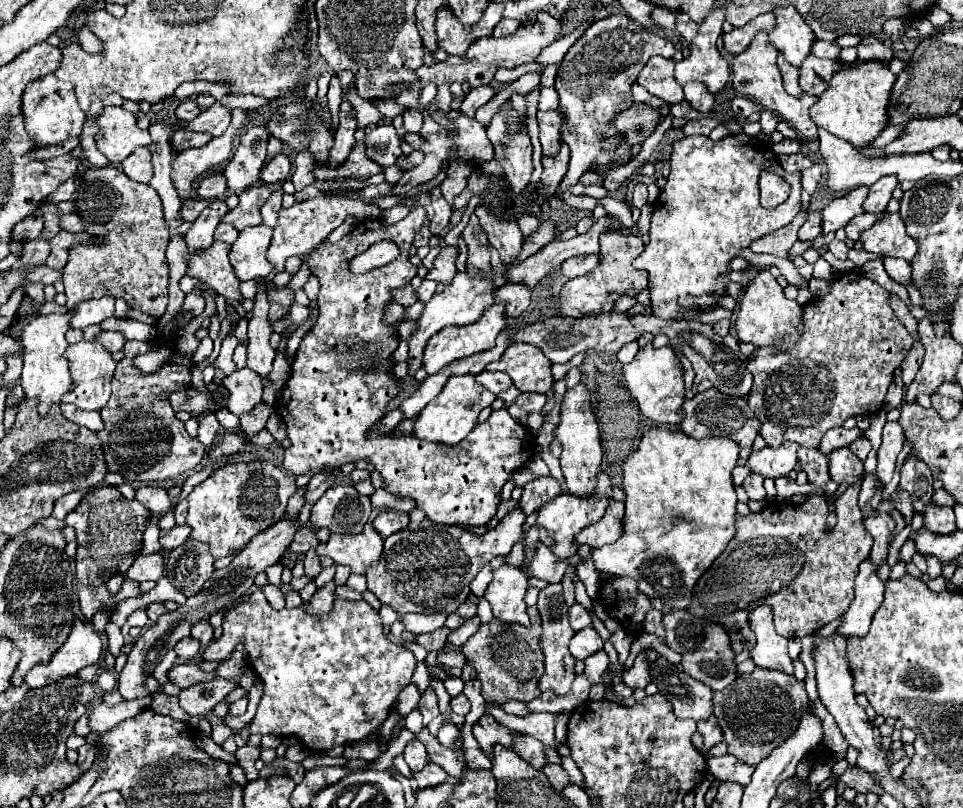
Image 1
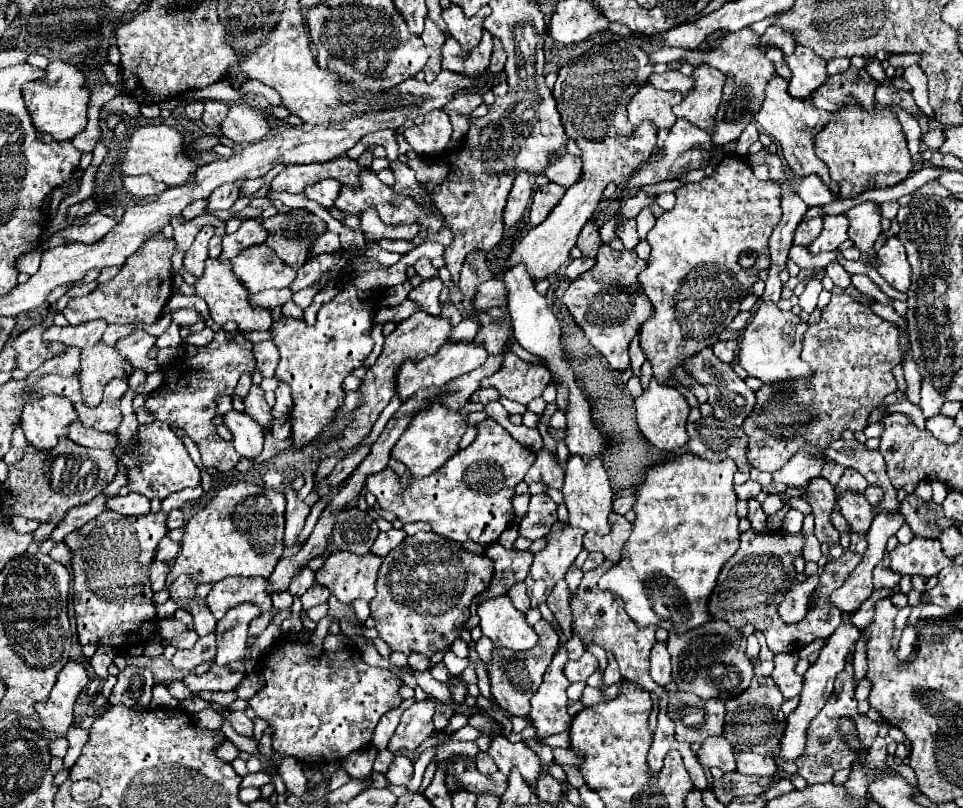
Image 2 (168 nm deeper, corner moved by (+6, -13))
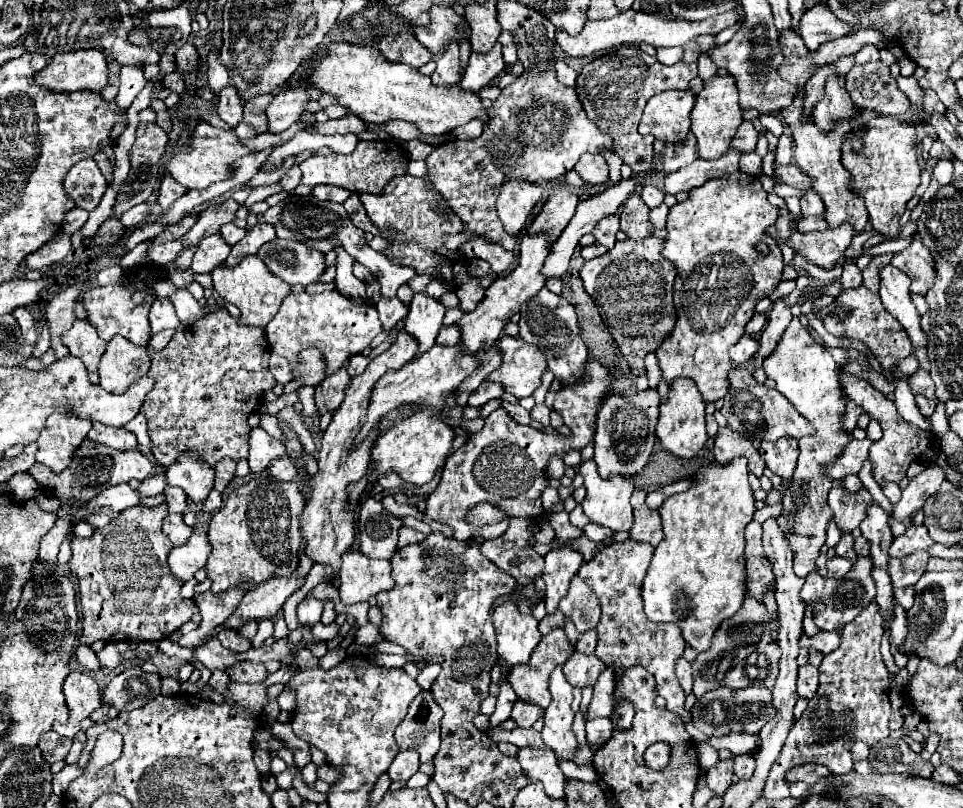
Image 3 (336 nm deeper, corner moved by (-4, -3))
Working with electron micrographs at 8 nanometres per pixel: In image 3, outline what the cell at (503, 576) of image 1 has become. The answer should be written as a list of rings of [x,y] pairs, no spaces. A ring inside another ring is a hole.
[[[503,603],[493,609],[493,625],[497,631],[497,651],[507,661],[507,665],[527,663],[533,649],[541,641],[541,631],[537,629],[537,619],[525,615],[515,607],[515,603]]]

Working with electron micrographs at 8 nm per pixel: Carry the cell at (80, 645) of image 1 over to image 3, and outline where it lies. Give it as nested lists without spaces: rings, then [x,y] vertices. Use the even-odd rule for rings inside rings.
[[[71,671],[63,683],[63,693],[69,707],[69,721],[55,723],[53,731],[63,737],[73,737],[81,729],[81,721],[101,707],[101,695],[97,681],[85,671]]]

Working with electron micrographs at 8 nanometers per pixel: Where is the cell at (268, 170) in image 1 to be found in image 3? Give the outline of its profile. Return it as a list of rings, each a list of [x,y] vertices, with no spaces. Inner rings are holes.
[[[359,141],[357,149],[349,155],[331,153],[321,157],[309,157],[303,163],[299,163],[301,169],[301,185],[337,185],[343,189],[349,189],[351,193],[381,193],[383,185],[395,177],[407,173],[407,153],[403,147],[399,147],[395,141]]]

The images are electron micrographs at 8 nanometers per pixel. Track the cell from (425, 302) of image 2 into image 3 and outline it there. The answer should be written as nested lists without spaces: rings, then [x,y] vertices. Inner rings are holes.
[[[415,293],[413,301],[409,305],[409,315],[405,317],[405,329],[417,339],[419,351],[417,355],[425,353],[435,345],[435,337],[439,329],[443,327],[443,317],[445,317],[445,305],[429,297],[425,293]]]

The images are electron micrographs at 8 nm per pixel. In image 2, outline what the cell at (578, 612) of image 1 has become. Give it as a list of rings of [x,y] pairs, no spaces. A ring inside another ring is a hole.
[[[573,635],[573,637],[565,643],[565,649],[567,649],[567,653],[569,653],[569,659],[579,659],[579,657],[585,653],[583,641],[581,641],[577,635]]]

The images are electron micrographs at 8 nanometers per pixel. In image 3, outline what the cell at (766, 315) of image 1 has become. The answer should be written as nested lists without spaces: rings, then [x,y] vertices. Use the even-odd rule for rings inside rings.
[[[793,317],[773,353],[763,359],[763,369],[767,377],[775,379],[775,389],[783,393],[789,403],[793,403],[793,407],[797,407],[797,411],[801,411],[801,415],[815,427],[813,437],[799,439],[801,453],[797,459],[797,469],[793,473],[793,481],[787,481],[787,487],[781,491],[783,513],[777,517],[781,529],[789,535],[791,549],[795,551],[795,575],[805,577],[815,569],[819,549],[825,543],[825,527],[833,519],[829,505],[825,503],[825,495],[833,487],[833,481],[823,473],[821,463],[835,459],[853,435],[841,427],[845,401],[839,387],[839,367],[833,357],[825,353],[821,345],[815,343],[815,339],[803,329],[799,317]]]

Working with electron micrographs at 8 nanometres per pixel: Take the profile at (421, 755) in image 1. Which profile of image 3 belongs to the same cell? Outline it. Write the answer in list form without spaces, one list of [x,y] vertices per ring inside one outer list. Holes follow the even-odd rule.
[[[399,751],[389,767],[389,777],[393,781],[407,781],[419,769],[419,755],[417,751]]]

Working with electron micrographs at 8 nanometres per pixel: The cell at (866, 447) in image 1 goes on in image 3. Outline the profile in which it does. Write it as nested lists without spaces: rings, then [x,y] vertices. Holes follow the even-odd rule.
[[[833,487],[833,491],[829,491],[829,507],[833,511],[835,523],[839,529],[849,533],[859,527],[869,501],[871,493],[865,487],[861,487],[857,493],[851,493],[843,487]]]

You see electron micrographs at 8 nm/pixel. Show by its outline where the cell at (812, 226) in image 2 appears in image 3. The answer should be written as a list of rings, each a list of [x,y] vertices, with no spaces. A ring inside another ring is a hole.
[[[813,189],[805,191],[805,195],[801,197],[801,211],[803,217],[825,217],[825,205]]]

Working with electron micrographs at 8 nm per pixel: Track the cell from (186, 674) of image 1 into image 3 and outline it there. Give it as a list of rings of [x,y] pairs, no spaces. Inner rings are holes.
[[[237,661],[233,667],[227,669],[227,675],[231,681],[243,681],[243,683],[261,683],[267,677],[267,671],[263,663],[253,661]]]

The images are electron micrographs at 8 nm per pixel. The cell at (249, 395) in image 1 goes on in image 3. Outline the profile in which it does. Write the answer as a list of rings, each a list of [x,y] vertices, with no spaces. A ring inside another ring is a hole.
[[[251,427],[249,431],[249,467],[253,473],[261,473],[265,471],[275,459],[285,455],[285,447],[281,447],[281,443],[271,437],[265,429],[261,427]]]

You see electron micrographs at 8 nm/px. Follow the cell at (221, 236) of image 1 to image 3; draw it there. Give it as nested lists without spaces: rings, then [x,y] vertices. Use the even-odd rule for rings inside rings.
[[[227,223],[225,227],[221,227],[221,231],[219,231],[219,233],[223,235],[223,239],[225,239],[229,245],[235,245],[237,241],[241,241],[241,239],[243,239],[245,229],[239,229],[235,223]]]

